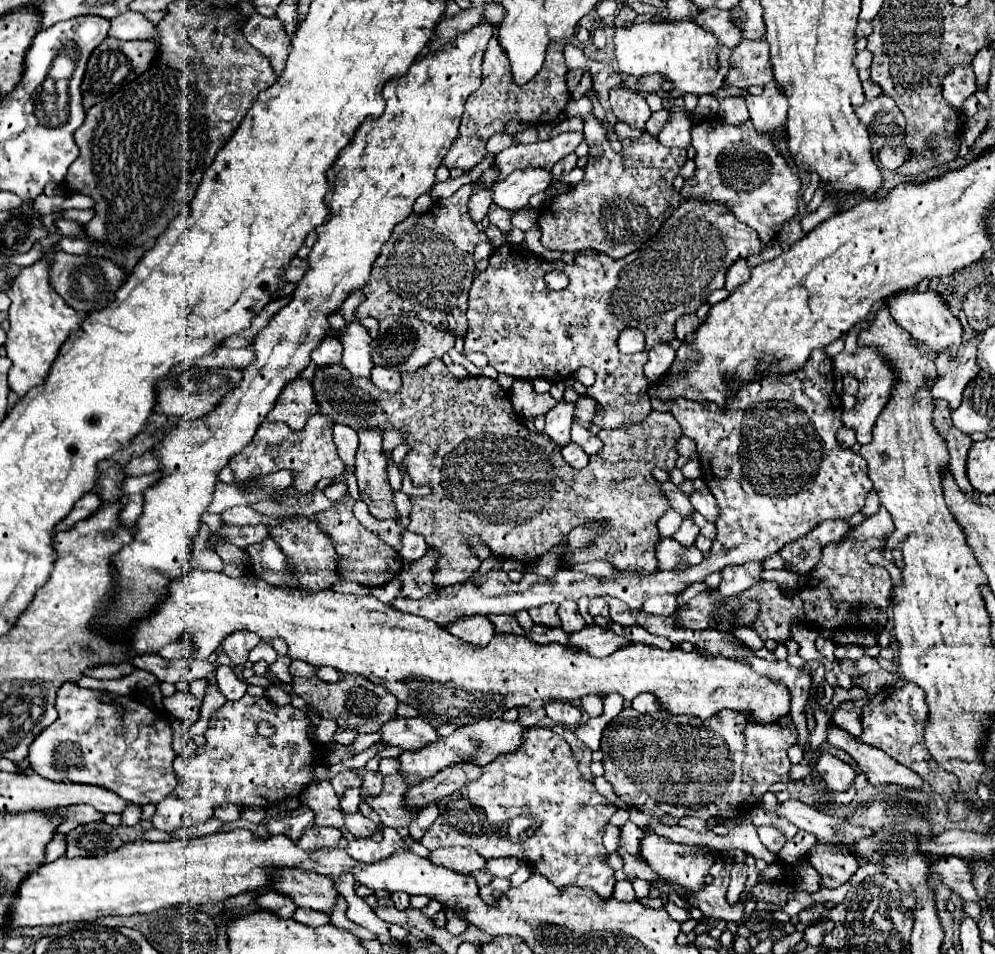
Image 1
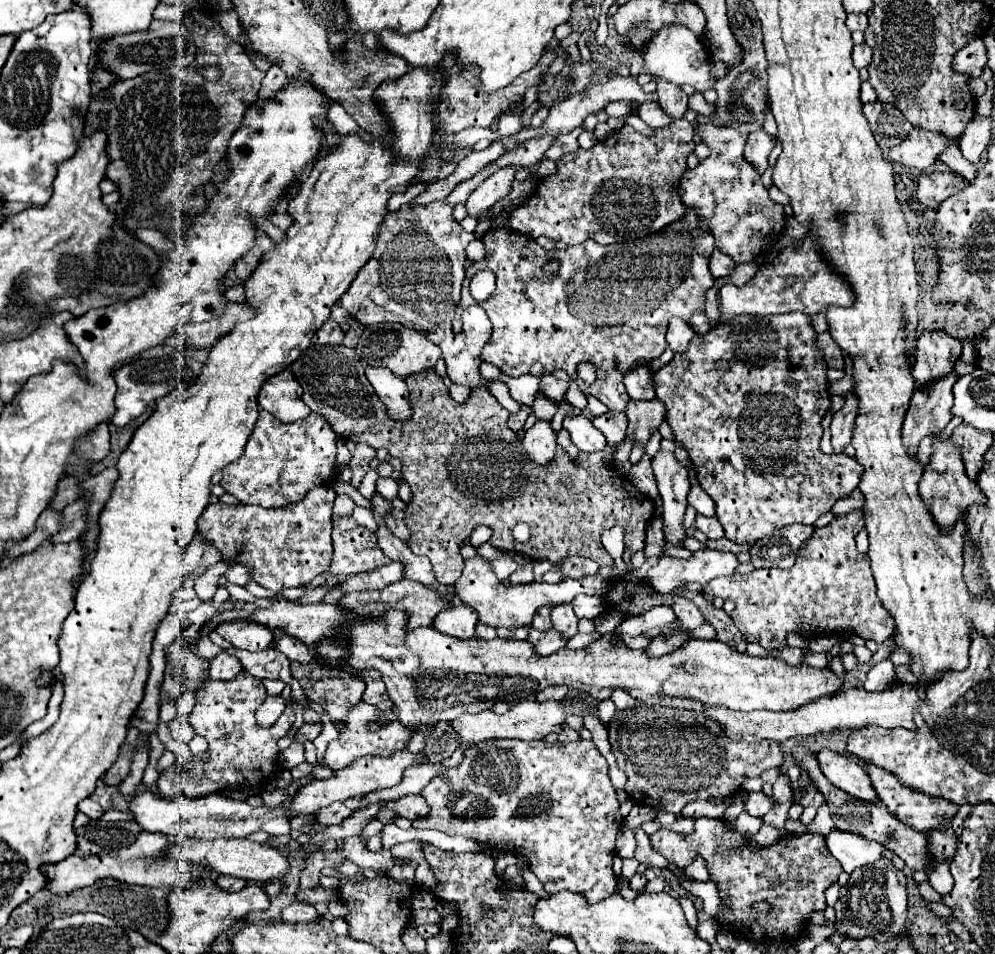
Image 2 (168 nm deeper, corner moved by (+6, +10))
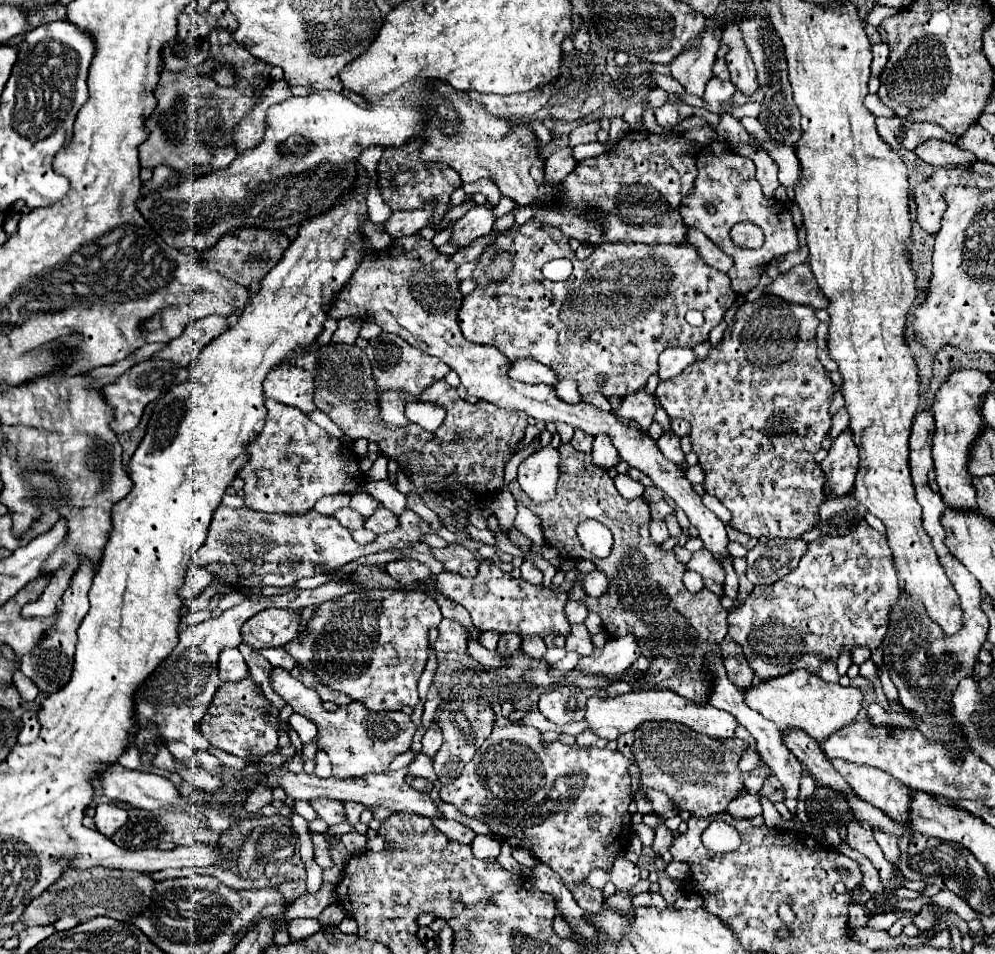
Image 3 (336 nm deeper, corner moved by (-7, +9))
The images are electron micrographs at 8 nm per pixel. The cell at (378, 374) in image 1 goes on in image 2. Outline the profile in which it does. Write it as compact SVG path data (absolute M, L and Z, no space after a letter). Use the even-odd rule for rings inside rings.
M367 366L365 374L367 374L367 380L371 382L371 386L375 388L375 394L379 396L379 400L383 400L383 404L387 408L387 416L395 422L407 420L413 412L413 410L409 410L407 384L401 378L393 376L393 372L389 372L389 368Z

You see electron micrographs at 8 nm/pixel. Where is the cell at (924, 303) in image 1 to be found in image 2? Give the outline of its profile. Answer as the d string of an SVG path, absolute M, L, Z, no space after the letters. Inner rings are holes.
M923 332L915 348L913 378L919 390L953 372L963 354L963 344L945 332Z

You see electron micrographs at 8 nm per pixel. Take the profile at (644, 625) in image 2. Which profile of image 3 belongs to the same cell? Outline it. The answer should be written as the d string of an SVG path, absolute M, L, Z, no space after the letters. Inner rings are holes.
M628 633L618 639L608 639L602 649L594 649L590 657L582 657L576 669L598 675L620 675L640 657L638 637Z

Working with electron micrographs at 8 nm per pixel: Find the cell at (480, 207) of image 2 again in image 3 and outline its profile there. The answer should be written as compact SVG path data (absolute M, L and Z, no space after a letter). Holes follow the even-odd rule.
M484 201L478 203L476 207L472 207L460 221L456 221L454 231L452 231L452 243L456 243L460 249L466 247L470 241L474 241L480 235L490 233L492 225L494 225L494 207Z

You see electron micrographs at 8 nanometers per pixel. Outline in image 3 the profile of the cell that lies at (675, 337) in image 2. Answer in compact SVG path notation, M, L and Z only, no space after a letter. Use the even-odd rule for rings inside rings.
M668 347L662 357L660 357L660 379L670 379L676 377L678 373L682 373L684 367L692 365L694 359L694 351L690 347Z

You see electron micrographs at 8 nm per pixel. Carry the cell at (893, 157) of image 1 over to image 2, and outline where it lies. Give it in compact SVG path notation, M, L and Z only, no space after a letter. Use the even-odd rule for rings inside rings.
M913 128L913 132L899 146L891 148L889 158L903 166L927 170L939 158L939 154L951 144L957 144L957 140L949 140L939 132Z

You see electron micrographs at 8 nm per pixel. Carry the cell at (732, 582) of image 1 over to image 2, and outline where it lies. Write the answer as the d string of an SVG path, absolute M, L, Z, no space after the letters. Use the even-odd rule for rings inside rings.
M697 550L689 560L661 556L659 564L647 572L647 582L657 592L671 592L677 586L699 582L707 584L717 576L731 576L739 566L737 556L731 552L717 550Z

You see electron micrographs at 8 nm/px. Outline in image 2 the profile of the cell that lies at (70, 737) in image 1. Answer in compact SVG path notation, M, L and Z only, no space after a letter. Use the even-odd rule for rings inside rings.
M129 726L129 734L127 734L125 744L123 744L121 750L119 750L119 758L117 758L117 760L113 762L113 766L103 774L103 782L105 782L105 784L109 784L109 786L121 784L121 782L127 778L129 766L131 766L131 756L133 756L133 746L135 746L137 742L141 742L141 740L139 740L139 732Z

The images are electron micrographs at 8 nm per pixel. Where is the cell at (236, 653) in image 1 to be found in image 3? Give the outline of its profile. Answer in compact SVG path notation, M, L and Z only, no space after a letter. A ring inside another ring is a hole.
M264 609L242 625L244 643L252 649L282 647L298 637L300 617L290 609Z

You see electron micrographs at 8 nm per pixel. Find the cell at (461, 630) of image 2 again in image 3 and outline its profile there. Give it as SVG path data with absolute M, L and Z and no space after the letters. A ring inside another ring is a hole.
M444 619L440 625L438 625L438 631L440 631L440 637L436 641L436 651L456 651L456 653L464 653L468 649L468 641L470 641L470 631L454 621L454 619Z

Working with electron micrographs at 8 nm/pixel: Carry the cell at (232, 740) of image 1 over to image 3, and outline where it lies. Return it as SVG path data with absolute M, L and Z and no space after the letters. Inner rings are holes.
M246 677L242 681L224 683L218 693L214 695L214 701L210 703L210 709L206 717L202 717L202 733L210 741L210 745L216 745L218 749L236 755L244 759L246 763L258 763L266 755L274 753L278 747L278 709L264 699L262 691L258 689L256 681L252 677Z

